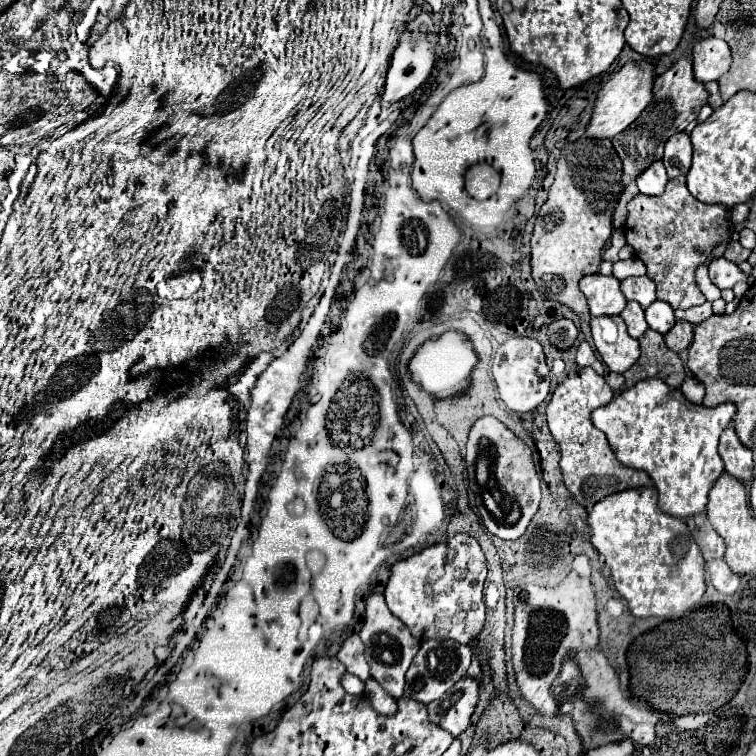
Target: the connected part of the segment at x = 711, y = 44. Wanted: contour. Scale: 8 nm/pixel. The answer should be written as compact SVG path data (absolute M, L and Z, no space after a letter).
M705 37L693 47L693 73L699 83L717 81L729 71L731 51L723 39Z

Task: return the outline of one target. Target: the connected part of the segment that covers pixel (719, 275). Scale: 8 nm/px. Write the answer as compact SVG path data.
M717 257L709 265L709 277L719 289L731 289L735 283L749 283L749 273L743 273L741 267L725 257Z

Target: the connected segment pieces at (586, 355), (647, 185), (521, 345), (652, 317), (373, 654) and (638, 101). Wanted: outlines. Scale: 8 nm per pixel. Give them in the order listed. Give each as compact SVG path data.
M583 341L583 343L577 347L577 363L579 363L579 367L593 367L599 375L603 375L603 371L605 371L603 363L595 357L595 353L593 353L593 349L589 347L587 341Z
M655 161L649 169L645 169L637 177L639 191L645 195L661 195L665 189L665 183L667 183L667 173L665 173L663 161Z
M513 337L507 343L503 343L493 359L493 377L499 387L499 395L507 409L517 411L517 413L529 413L533 411L539 403L545 401L549 395L549 369L545 363L543 347L539 345L537 339L529 337Z
M655 301L653 305L649 305L645 309L647 313L647 323L651 329L659 331L659 333L667 333L673 325L675 325L675 317L673 317L673 309L671 305L667 305L665 301Z
M373 593L367 599L365 607L365 623L361 629L361 641L365 643L365 659L371 665L371 677L381 683L381 687L395 699L405 695L405 671L409 669L413 657L419 651L419 641L411 635L411 631L401 623L385 605L381 593Z
M629 61L625 63L599 91L595 99L595 109L591 123L587 127L587 137L597 139L611 139L619 135L625 127L629 127L653 101L653 83L655 83L655 65L651 61Z

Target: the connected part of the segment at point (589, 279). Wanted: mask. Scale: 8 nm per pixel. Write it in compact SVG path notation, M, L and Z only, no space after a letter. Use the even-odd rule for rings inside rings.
M585 275L581 279L581 291L589 301L591 315L619 315L625 309L625 295L621 293L621 281L613 275Z

